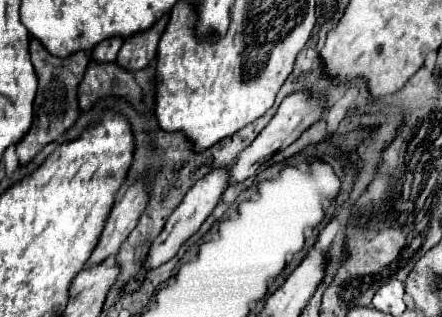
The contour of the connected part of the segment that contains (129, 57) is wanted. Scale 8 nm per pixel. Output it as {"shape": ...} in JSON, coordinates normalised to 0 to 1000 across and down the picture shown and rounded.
{"shape":[[[380,50],[357,63],[339,95],[290,120],[267,164],[262,202],[271,215],[285,215],[299,233],[330,215],[353,177],[353,145],[362,132],[362,114],[367,114],[376,76],[380,76]]]}

